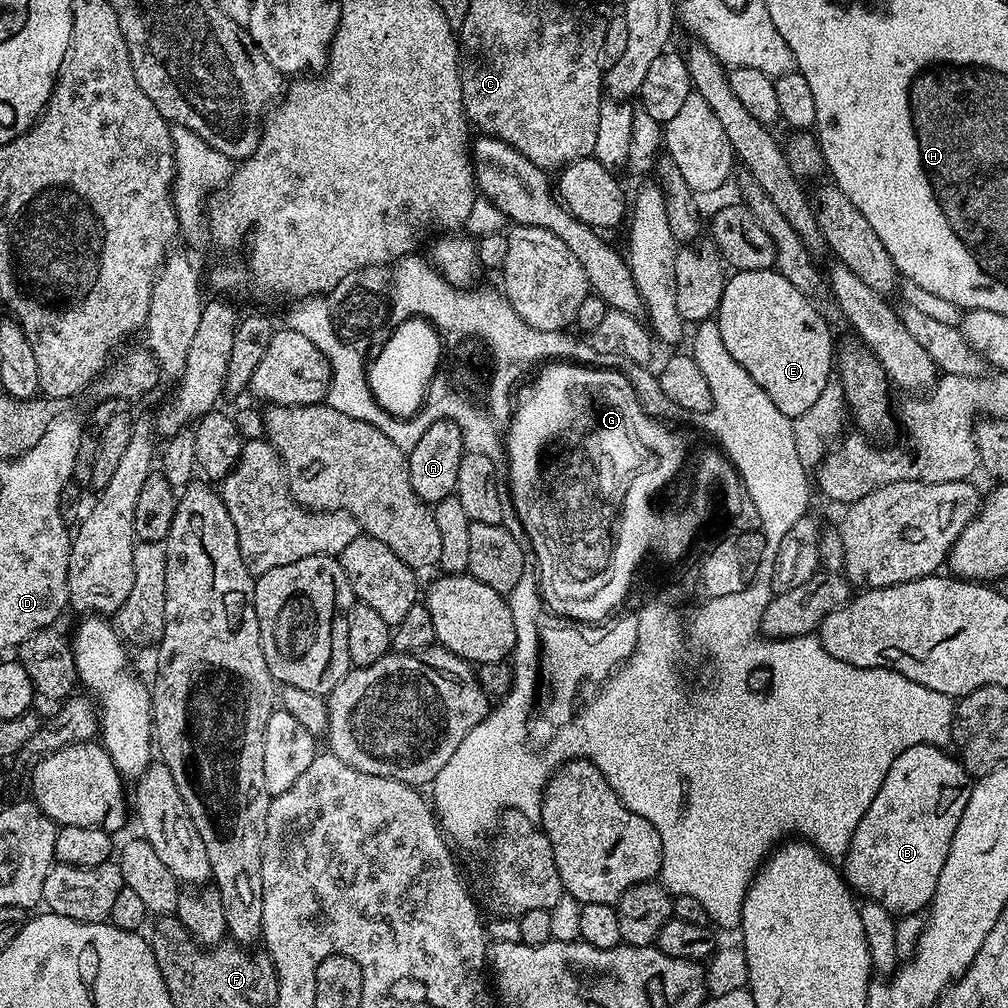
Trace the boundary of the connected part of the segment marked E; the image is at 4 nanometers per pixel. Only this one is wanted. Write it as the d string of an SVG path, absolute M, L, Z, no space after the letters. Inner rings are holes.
M772 268L736 270L725 279L720 309L714 317L734 362L790 418L810 410L834 374L832 332L816 306Z

